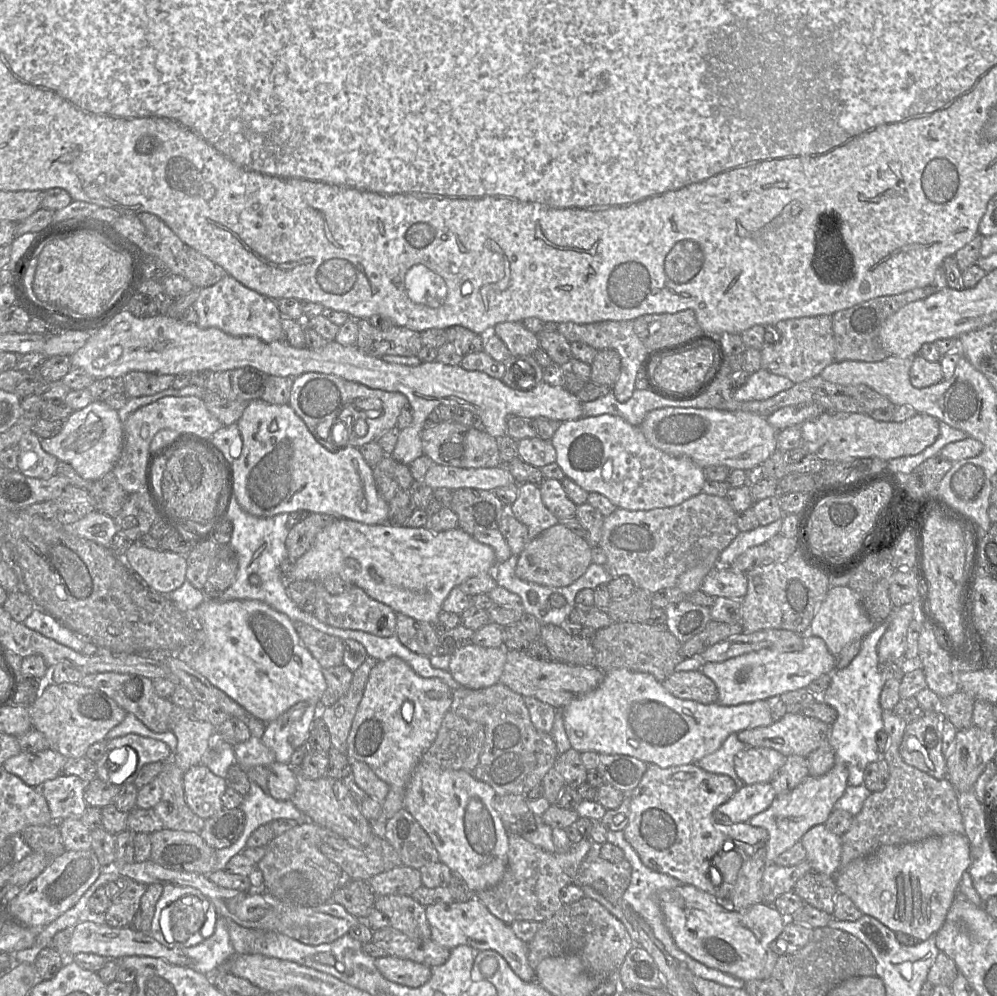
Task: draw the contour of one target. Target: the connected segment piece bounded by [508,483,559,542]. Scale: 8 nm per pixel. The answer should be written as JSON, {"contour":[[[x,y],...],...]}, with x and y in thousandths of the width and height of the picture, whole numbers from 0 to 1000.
{"contour":[[[534,485],[521,486],[520,499],[510,513],[529,529],[531,544],[561,525],[546,507],[542,489]]]}

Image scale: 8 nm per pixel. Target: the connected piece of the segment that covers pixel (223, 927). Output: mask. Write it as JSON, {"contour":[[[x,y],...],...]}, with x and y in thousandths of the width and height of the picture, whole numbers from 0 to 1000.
{"contour":[[[219,920],[214,938],[197,950],[184,952],[183,957],[192,963],[190,972],[207,980],[213,980],[236,958],[228,924]]]}

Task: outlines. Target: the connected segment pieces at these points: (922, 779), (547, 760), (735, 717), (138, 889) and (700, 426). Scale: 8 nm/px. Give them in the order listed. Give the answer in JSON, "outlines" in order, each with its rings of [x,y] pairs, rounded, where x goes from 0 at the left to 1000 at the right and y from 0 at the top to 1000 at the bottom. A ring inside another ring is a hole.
{"outlines":[[[[886,713],[885,723],[886,732],[891,738],[886,761],[891,767],[892,783],[887,793],[875,795],[870,800],[853,831],[844,839],[844,871],[860,861],[875,857],[885,849],[906,848],[953,836],[968,837],[960,794],[956,788],[951,782],[938,782],[908,766],[902,750],[910,726],[895,713]]],[[[498,686],[484,692],[461,690],[454,694],[451,713],[484,728],[486,743],[473,778],[491,788],[497,798],[529,798],[556,770],[561,756],[555,740],[537,731],[526,700],[509,689]]],[[[630,672],[608,675],[605,685],[598,692],[573,704],[564,712],[564,717],[573,750],[581,756],[596,754],[600,757],[630,758],[663,771],[699,766],[720,753],[732,737],[771,729],[776,725],[767,703],[736,709],[725,709],[719,705],[703,707],[676,700],[653,677]]],[[[132,884],[118,900],[112,903],[101,922],[102,925],[111,931],[131,930],[146,891],[145,888]]],[[[667,409],[649,415],[641,429],[648,442],[657,450],[674,458],[688,459],[703,470],[726,467],[733,472],[752,472],[764,467],[779,452],[780,433],[770,425],[769,419],[752,414]]]]}

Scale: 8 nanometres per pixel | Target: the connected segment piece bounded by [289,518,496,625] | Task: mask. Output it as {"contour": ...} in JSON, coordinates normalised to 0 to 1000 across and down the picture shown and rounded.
{"contour":[[[336,520],[317,537],[312,550],[297,562],[295,571],[290,575],[290,583],[323,584],[328,578],[339,577],[364,591],[372,600],[391,608],[397,615],[437,628],[439,618],[444,613],[443,606],[455,589],[470,580],[495,574],[496,569],[494,550],[477,543],[460,529],[433,534],[427,529],[396,528],[388,524],[370,527]]]}

